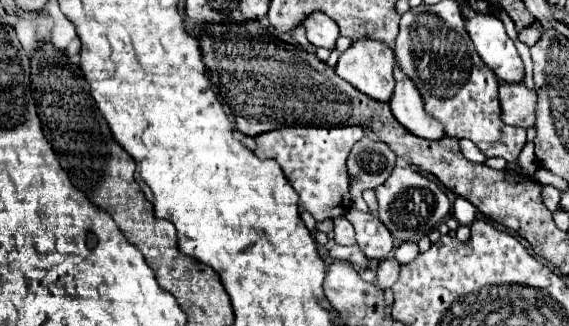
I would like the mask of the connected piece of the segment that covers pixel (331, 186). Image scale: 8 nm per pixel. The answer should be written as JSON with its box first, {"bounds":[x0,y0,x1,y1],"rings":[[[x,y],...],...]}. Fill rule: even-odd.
{"bounds":[254,126,364,222],"rings":[[[288,126],[258,134],[254,154],[258,158],[274,158],[288,182],[300,196],[300,210],[308,210],[318,222],[336,218],[350,210],[350,178],[346,170],[346,158],[350,146],[364,136],[362,126],[334,126],[334,128],[310,128],[310,126]]]}

